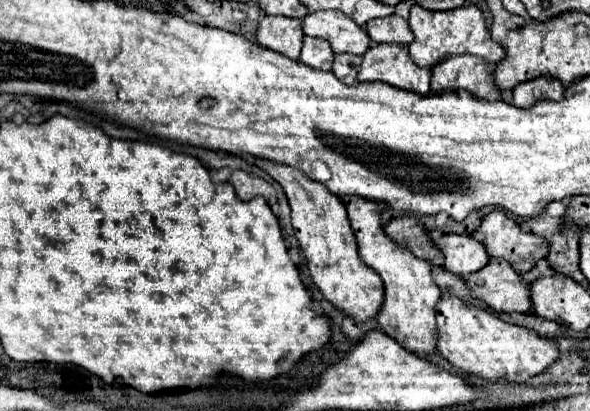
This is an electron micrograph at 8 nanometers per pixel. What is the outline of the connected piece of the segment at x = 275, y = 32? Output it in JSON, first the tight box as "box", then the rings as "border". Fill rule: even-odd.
{"box":[256,17,302,59],"border":[[[262,17],[258,23],[256,39],[260,45],[270,47],[272,51],[278,51],[290,59],[300,57],[302,49],[302,21],[290,19],[290,17]]]}

